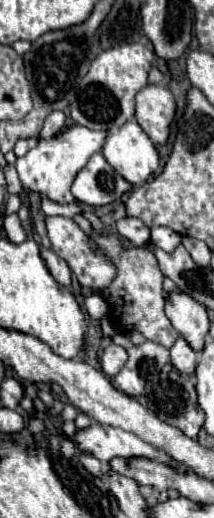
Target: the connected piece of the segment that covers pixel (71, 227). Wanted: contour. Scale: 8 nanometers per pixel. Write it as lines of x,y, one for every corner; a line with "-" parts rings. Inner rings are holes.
63,216
46,217
45,224
47,236
51,240
51,250
69,264
69,268
77,276
79,284
89,286
89,288
99,288
99,290
107,288
109,282
115,278
115,266
111,262
107,262
101,254
97,254
95,246
89,242
85,232
71,218
63,218

